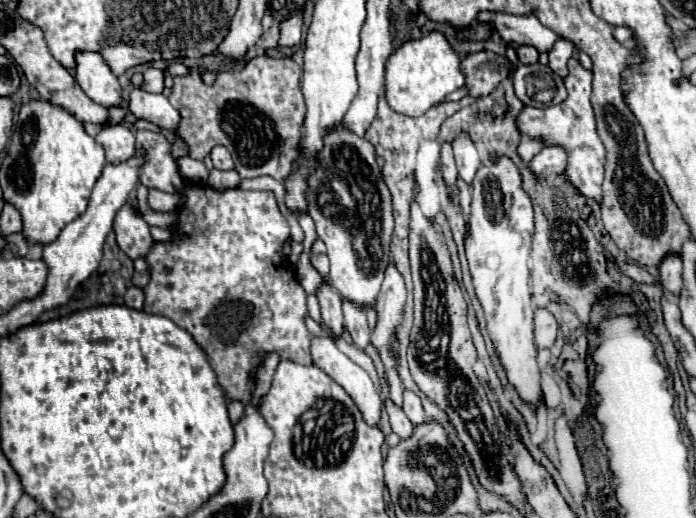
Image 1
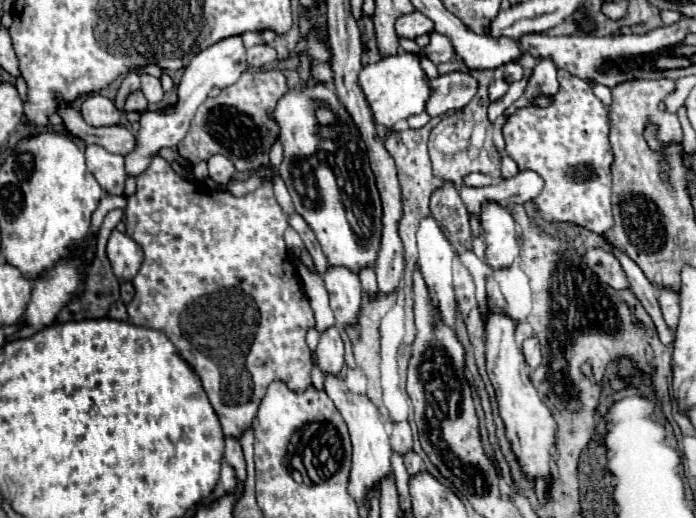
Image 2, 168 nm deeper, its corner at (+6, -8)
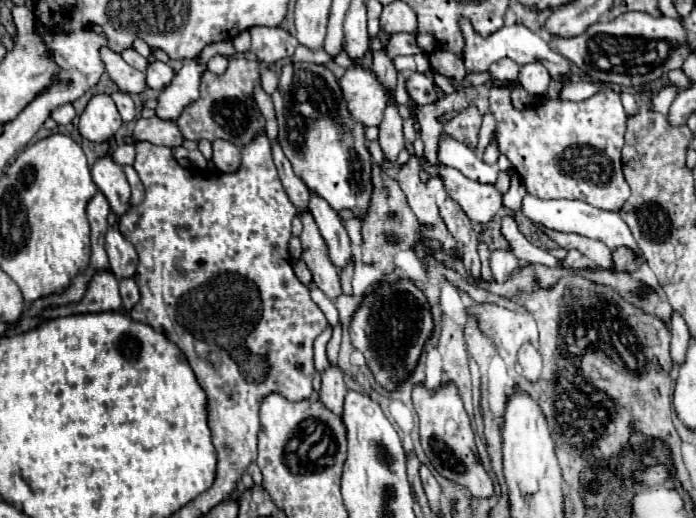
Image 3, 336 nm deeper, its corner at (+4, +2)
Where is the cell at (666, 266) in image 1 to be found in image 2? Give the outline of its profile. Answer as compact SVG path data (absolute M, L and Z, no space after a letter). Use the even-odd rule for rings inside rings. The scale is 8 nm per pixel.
M661 288L659 290L659 304L663 310L663 318L669 324L669 328L675 330L679 320L679 294L673 288Z

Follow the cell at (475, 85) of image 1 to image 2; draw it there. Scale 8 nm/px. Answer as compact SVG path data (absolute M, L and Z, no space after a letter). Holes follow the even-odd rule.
M449 72L433 78L433 100L427 104L429 116L445 114L447 110L465 108L477 94L479 82L465 72Z

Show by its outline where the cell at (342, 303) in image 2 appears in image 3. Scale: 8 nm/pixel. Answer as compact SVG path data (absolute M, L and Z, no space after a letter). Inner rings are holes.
M311 192L311 200L309 200L309 212L313 214L313 218L319 226L319 232L323 234L323 238L329 246L331 262L335 262L335 266L343 268L351 260L353 248L351 248L349 236L337 216L337 212L321 196L317 196L313 192Z

